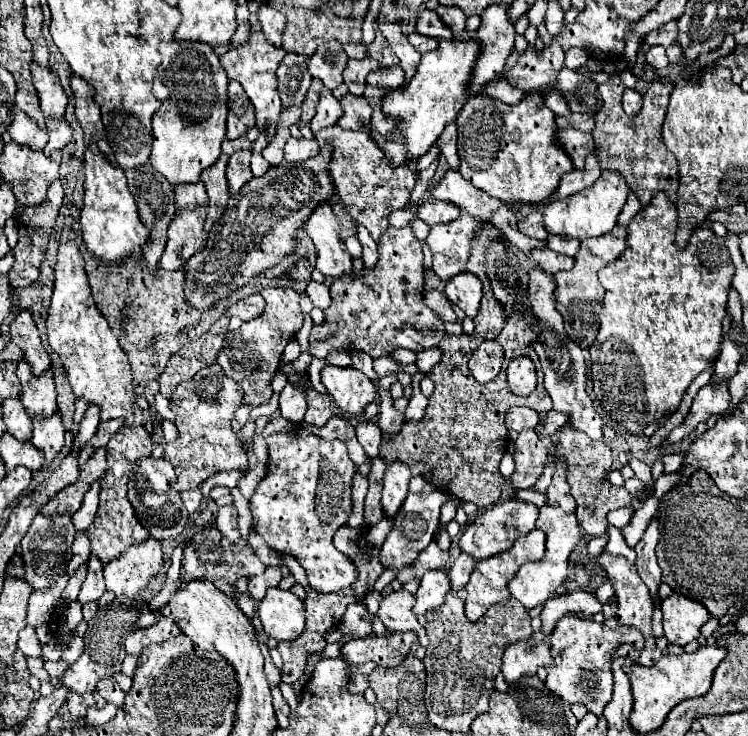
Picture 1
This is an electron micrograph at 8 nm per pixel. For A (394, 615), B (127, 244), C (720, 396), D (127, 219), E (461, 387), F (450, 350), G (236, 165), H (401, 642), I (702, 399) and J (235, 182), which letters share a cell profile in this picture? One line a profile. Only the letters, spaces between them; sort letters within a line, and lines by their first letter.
A
B D
C I
E F
G J
H

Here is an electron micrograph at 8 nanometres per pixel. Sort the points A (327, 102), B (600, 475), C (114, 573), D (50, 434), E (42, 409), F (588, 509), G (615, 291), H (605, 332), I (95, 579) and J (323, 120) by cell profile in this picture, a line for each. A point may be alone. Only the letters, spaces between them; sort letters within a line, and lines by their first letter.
A J
B F
C
D
E
G H
I

